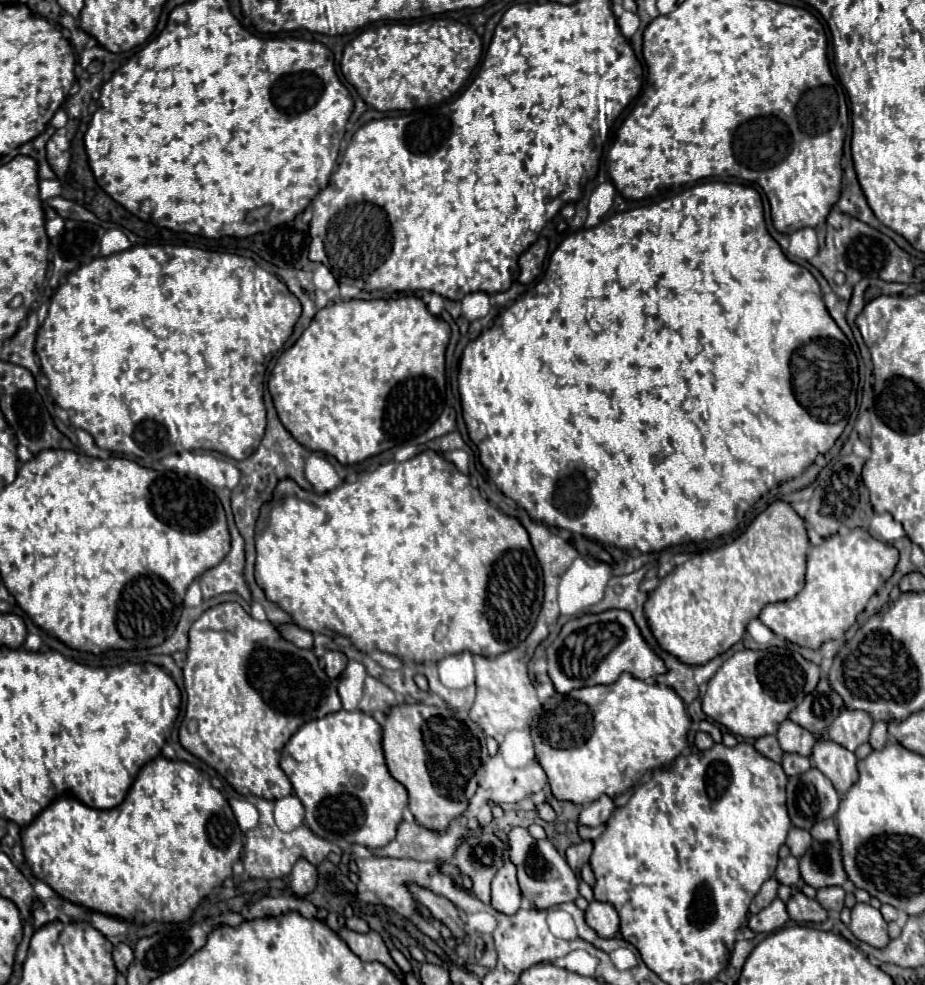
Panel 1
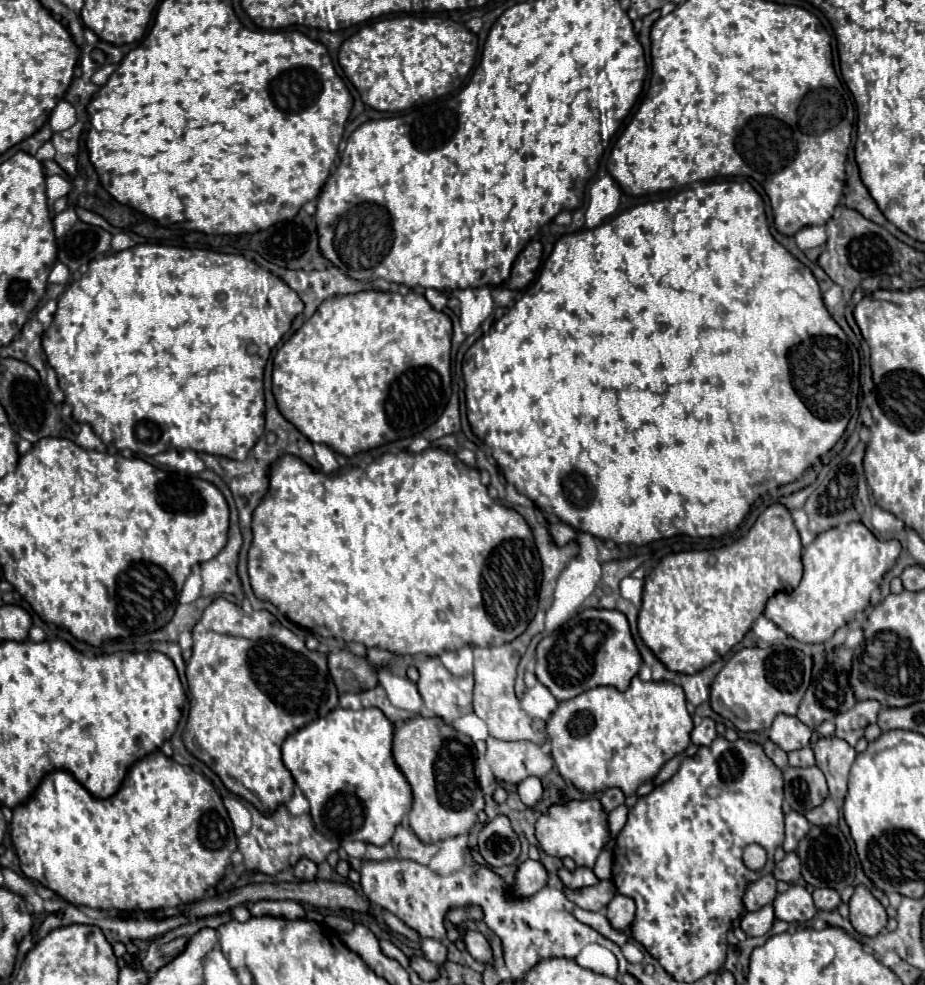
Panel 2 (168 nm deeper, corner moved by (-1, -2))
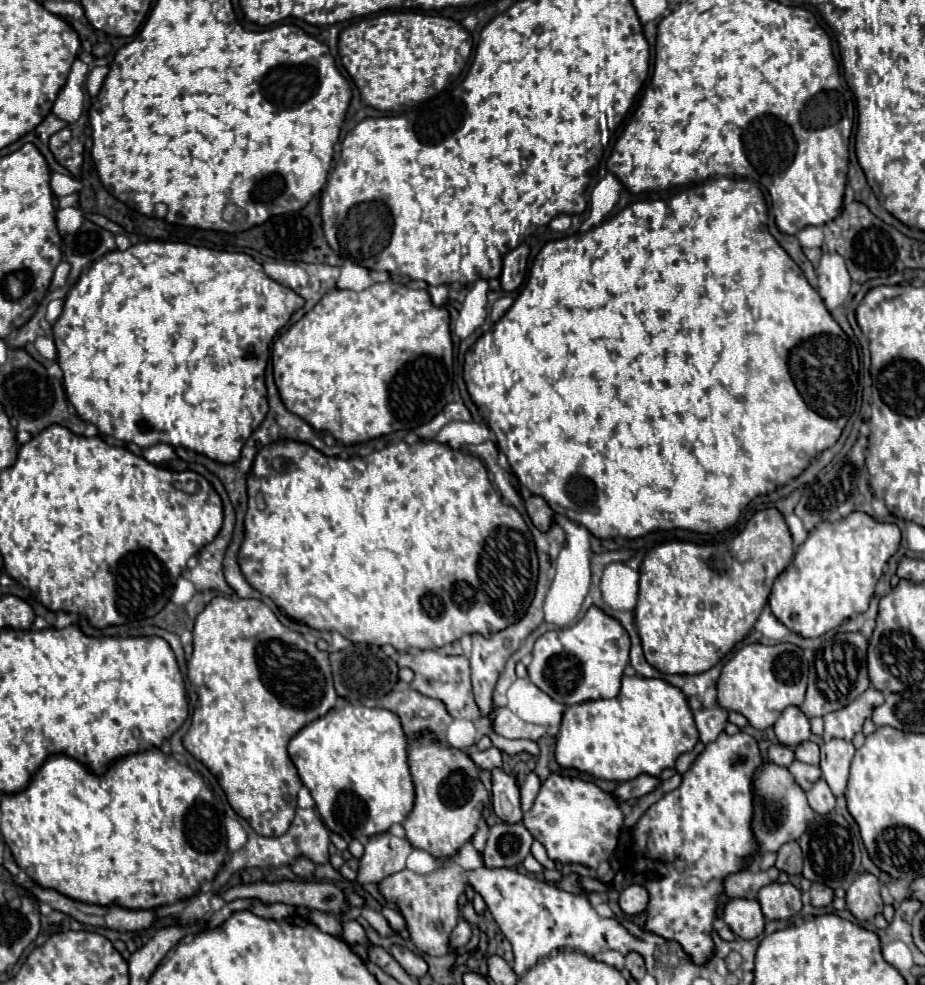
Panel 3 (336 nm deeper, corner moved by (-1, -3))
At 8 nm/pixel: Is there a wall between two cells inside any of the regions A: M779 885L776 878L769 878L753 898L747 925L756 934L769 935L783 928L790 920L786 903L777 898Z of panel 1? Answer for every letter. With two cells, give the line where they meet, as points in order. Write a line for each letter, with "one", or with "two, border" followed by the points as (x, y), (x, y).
A: two, border (776, 899), (756, 913), (750, 914)

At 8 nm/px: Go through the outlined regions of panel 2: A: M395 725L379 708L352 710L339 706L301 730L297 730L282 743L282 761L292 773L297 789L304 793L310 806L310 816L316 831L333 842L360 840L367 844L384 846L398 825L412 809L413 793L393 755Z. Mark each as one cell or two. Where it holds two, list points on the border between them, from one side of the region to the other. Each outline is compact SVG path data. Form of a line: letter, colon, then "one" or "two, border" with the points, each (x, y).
A: one

